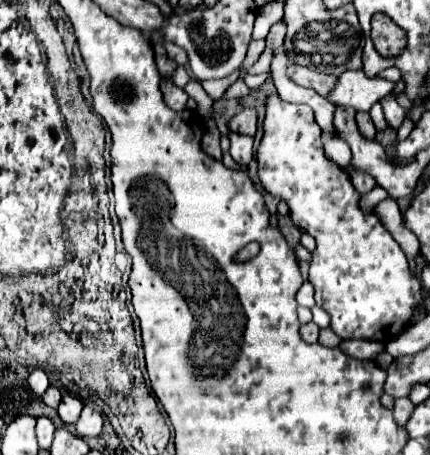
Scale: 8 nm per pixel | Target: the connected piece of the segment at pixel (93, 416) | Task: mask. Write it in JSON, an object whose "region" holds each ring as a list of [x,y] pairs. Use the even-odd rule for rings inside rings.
{"region":[[[85,406],[79,420],[75,422],[75,432],[81,436],[81,438],[93,438],[93,436],[99,436],[101,434],[101,426],[103,426],[103,418],[101,414],[91,408],[91,406]]]}

